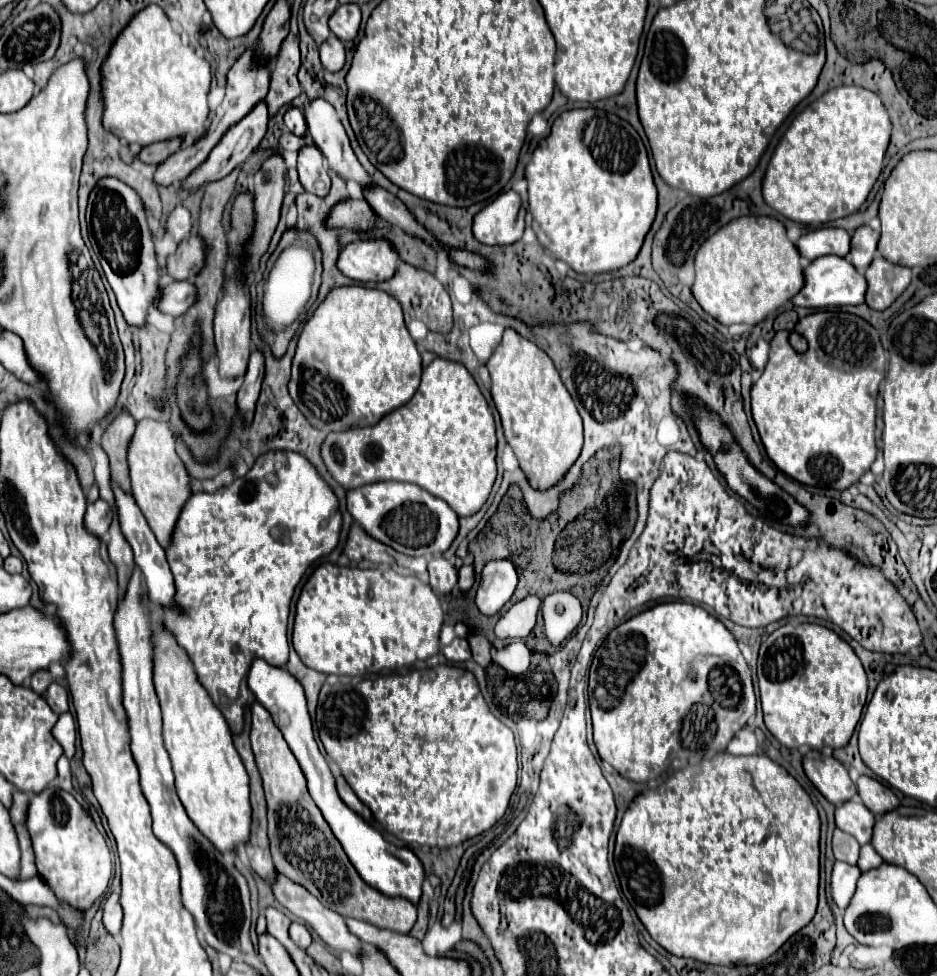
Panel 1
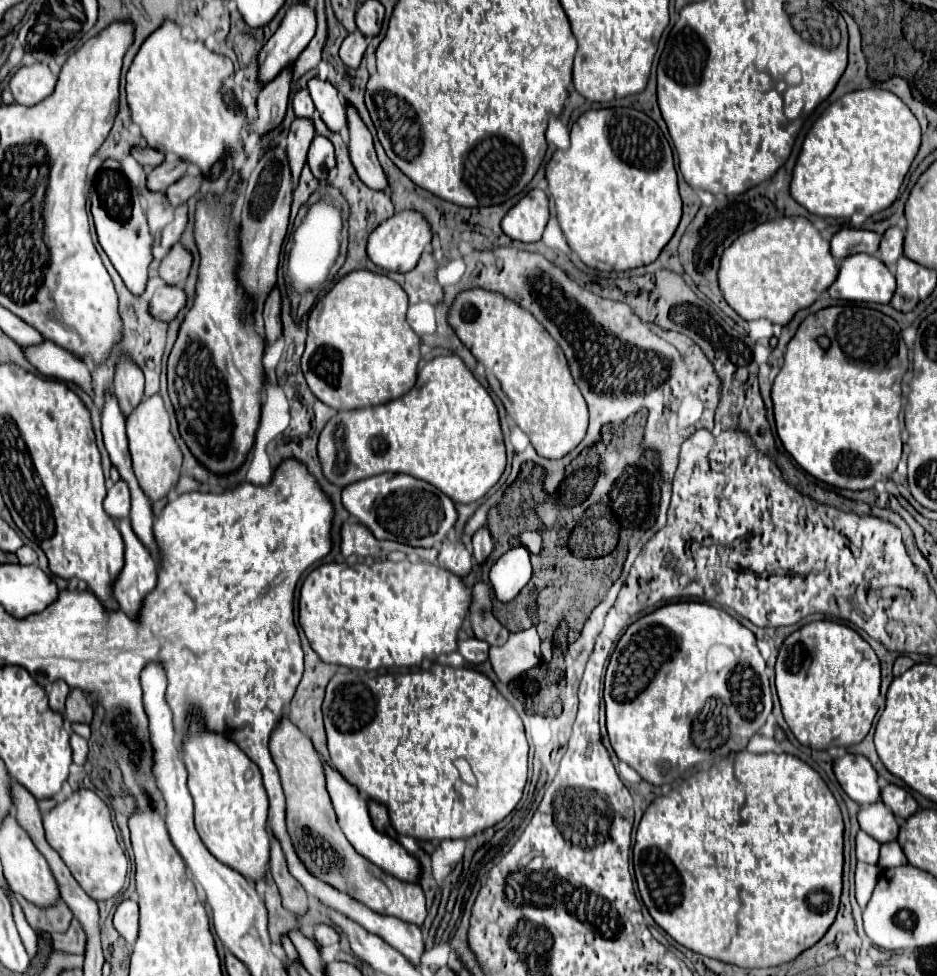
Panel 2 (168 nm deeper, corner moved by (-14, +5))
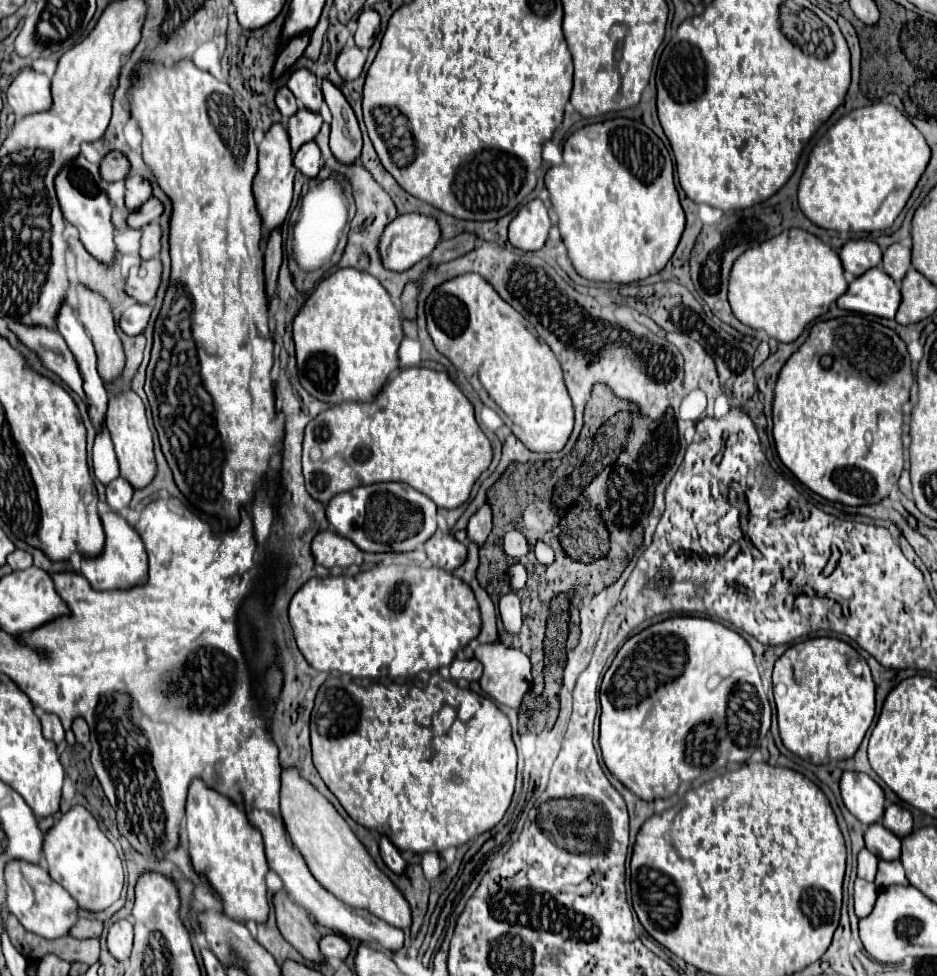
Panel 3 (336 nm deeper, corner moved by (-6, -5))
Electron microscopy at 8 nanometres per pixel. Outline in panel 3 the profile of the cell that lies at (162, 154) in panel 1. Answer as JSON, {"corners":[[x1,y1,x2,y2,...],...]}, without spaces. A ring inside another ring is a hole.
{"corners":[[110,152,100,164,100,174,106,182,124,180,130,174,130,162,122,152]]}

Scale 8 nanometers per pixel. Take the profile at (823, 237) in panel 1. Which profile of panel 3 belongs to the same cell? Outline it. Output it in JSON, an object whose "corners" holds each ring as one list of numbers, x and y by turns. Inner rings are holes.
{"corners":[[850,240,840,248,838,256,844,266,844,276,848,280,858,278,866,270,882,262,882,250,872,240]]}

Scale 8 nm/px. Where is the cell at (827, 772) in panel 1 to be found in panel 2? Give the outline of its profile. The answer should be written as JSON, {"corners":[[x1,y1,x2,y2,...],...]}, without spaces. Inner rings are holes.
{"corners":[[846,754,834,762,834,774,844,792,860,806,880,800,878,772,864,756]]}

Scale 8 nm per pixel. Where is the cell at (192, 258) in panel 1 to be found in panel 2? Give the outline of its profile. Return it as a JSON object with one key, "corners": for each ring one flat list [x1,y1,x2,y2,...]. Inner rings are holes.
{"corners":[[178,242,172,246,172,250,162,258,160,266,158,266,158,276,168,284,168,286,176,286,176,284,184,284,184,280,188,278,188,270,192,266,192,256,190,252]]}

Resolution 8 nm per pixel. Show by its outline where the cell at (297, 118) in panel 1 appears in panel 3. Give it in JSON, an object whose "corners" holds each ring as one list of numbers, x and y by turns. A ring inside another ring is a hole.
{"corners":[[280,88,278,94,276,94,276,106,282,114,282,118,290,118,294,112,298,112,298,104,296,104,296,98,294,94,290,94,288,88]]}

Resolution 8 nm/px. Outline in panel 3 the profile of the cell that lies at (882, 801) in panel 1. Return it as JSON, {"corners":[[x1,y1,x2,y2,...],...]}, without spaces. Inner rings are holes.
{"corners":[[890,804,886,810,884,810,884,816,882,816,882,824,892,830,898,838,904,838,912,832,912,816,906,808,898,806,898,804]]}

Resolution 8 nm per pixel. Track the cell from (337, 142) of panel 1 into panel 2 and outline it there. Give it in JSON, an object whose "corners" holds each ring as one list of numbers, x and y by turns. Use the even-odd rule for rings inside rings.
{"corners":[[312,78,308,82,310,96,314,100,316,110,320,112,322,120,330,126,330,130,340,132,346,128,346,108,338,98,338,90,328,80]]}

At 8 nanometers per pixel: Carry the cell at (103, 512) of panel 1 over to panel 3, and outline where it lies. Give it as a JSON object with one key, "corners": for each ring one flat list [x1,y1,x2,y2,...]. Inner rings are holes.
{"corners":[[116,478,106,486,106,504,112,512,122,512,132,500,132,486,124,478]]}

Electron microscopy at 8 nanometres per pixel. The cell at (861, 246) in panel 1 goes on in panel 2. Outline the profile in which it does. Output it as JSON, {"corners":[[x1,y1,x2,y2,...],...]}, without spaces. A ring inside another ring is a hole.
{"corners":[[888,228,880,242,880,258,894,270,898,258,904,254,904,232,900,228]]}

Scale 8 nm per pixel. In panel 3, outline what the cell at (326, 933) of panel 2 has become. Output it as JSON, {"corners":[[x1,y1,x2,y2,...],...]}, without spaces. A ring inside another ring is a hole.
{"corners":[[328,934,320,938,320,950,328,960,344,960,350,952,350,946,342,936]]}

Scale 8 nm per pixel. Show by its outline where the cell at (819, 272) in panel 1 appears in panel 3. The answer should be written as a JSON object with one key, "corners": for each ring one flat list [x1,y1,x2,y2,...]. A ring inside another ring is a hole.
{"corners":[[880,268,866,270,848,284,846,294,838,298,836,306,860,314,872,314,880,318,894,318,900,304,898,284]]}

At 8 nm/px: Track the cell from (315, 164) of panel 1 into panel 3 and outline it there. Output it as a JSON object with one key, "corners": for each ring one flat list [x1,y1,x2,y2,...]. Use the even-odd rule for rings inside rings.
{"corners":[[306,142,306,146,302,146,294,158,294,166,308,178,316,178,320,172,320,160,322,160,322,152,318,148,316,142]]}

